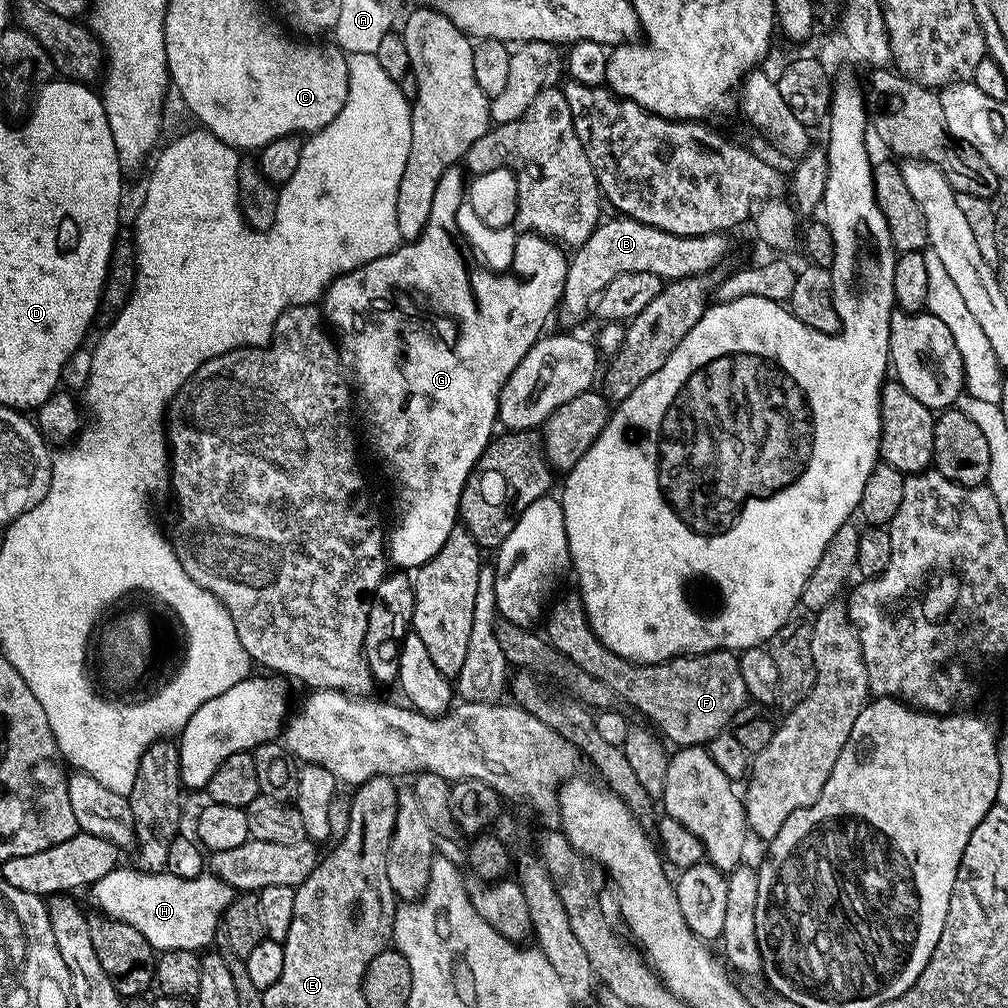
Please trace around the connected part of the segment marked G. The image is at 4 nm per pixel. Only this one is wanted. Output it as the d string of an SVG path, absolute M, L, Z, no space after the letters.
M459 167L447 168L438 178L438 187L434 190L434 202L430 206L430 218L422 230L422 234L411 242L401 243L390 254L378 258L374 262L366 262L361 268L355 268L352 272L344 272L337 276L329 284L322 297L322 312L327 323L336 327L335 335L338 337L338 348L342 353L342 363L350 373L350 384L354 389L354 408L357 413L364 415L364 420L372 424L368 436L376 447L376 452L388 463L392 476L396 479L396 496L400 499L400 521L391 525L386 536L386 556L389 561L396 563L395 567L400 570L415 570L422 567L438 550L442 550L442 542L450 538L450 534L458 526L460 515L460 499L462 490L478 462L478 458L488 449L494 439L494 433L498 428L498 417L500 414L500 391L508 380L509 374L526 358L530 346L534 346L545 331L544 323L553 319L557 311L560 295L564 293L566 282L566 270L568 269L569 257L561 245L551 241L546 236L539 234L520 234L517 238L517 246L514 250L513 262L510 270L472 272L472 264L468 261L465 241L462 239L458 222L455 215L461 201L466 196L466 176Z

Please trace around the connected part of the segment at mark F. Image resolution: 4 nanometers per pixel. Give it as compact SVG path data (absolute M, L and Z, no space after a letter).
M579 595L564 596L561 600L553 599L546 612L546 624L548 620L548 632L546 639L556 649L559 649L566 658L586 670L593 678L598 678L610 686L614 694L624 704L637 708L648 721L658 729L659 735L665 741L676 746L704 746L714 739L719 732L725 731L731 725L734 714L742 710L744 704L749 703L750 697L746 690L746 682L742 680L742 670L737 653L734 652L703 652L697 656L675 656L672 660L663 660L660 664L635 664L610 650L594 634L594 630L588 625L588 615Z

